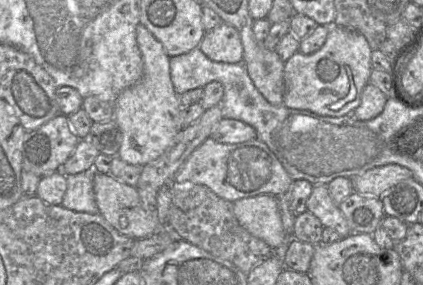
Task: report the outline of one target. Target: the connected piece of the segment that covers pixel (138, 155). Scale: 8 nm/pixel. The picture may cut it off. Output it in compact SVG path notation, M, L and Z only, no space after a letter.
M142 24L136 27L136 40L143 59L141 78L124 89L114 102L114 121L122 134L116 156L128 164L144 166L160 157L181 129L179 96L170 77L170 57L162 44Z

